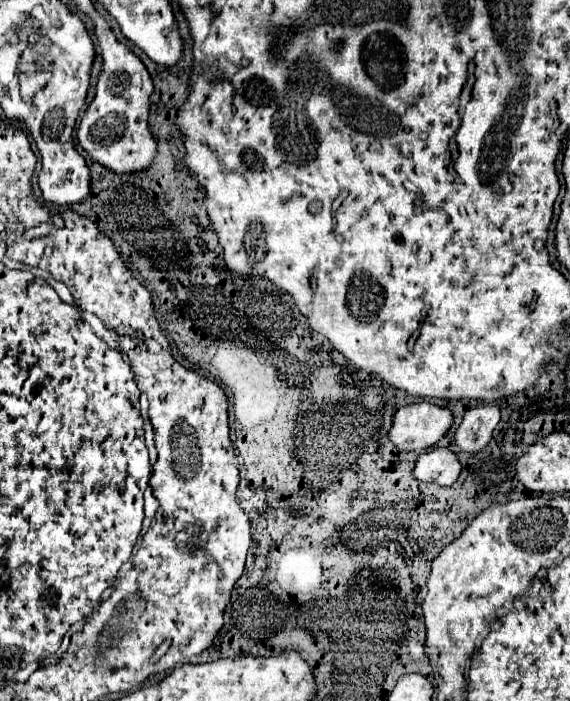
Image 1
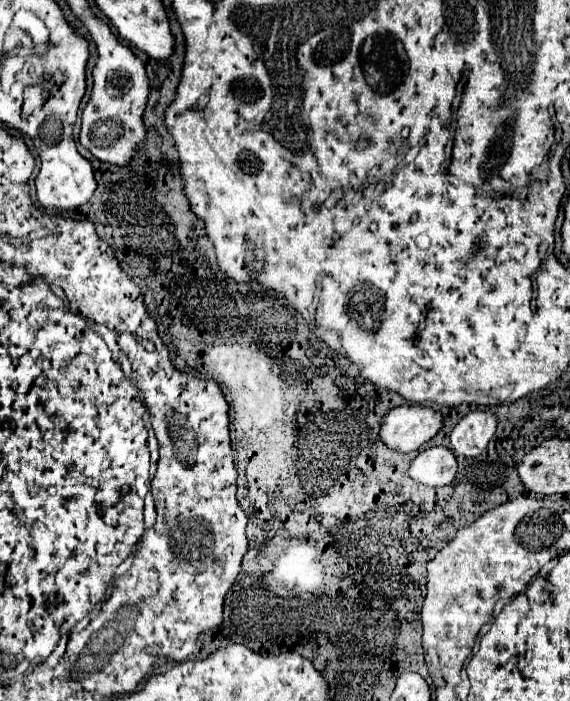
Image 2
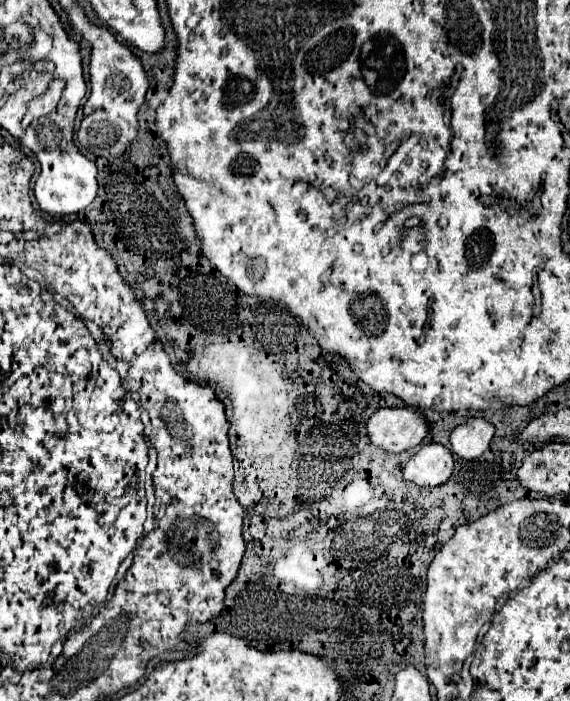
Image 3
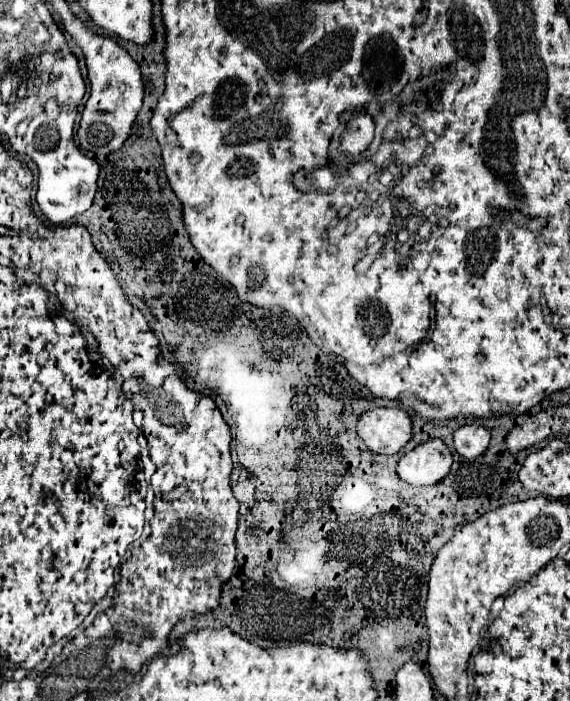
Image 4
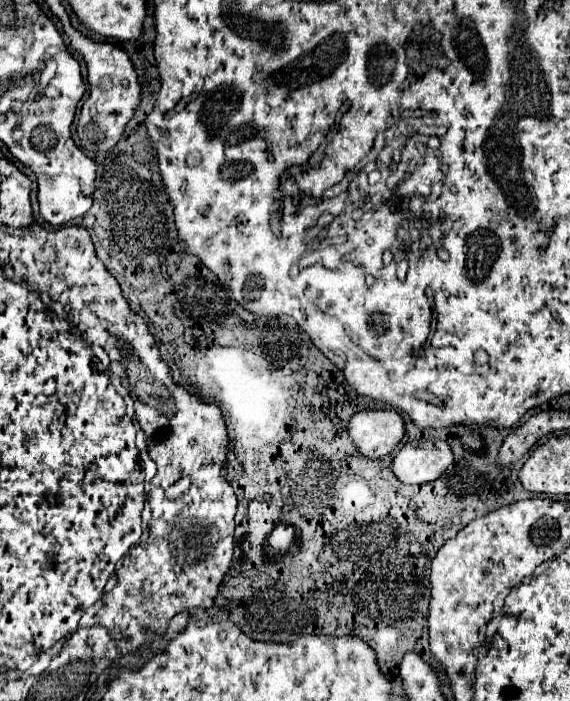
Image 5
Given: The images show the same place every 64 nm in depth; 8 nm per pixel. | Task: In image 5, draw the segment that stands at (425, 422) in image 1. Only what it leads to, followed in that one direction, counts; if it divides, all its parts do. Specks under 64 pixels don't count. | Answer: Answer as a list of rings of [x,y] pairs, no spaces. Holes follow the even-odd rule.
[[[364,410],[352,416],[348,434],[364,456],[382,458],[402,442],[404,418],[396,410]]]

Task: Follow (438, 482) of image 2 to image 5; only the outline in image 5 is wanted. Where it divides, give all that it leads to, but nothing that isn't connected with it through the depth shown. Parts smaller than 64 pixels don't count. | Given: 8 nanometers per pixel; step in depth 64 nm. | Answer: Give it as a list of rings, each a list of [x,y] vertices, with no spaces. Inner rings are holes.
[[[440,438],[412,440],[392,460],[392,472],[404,484],[426,484],[440,478],[452,464],[452,450]]]

